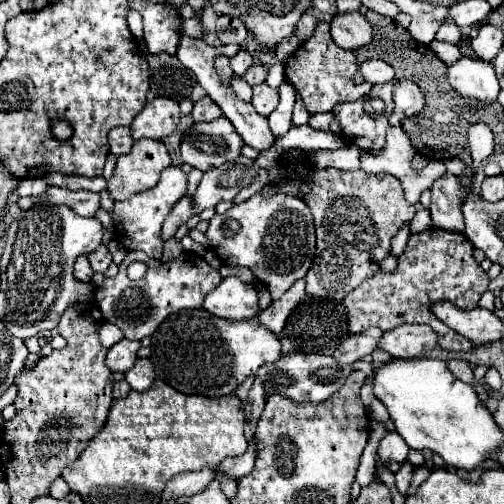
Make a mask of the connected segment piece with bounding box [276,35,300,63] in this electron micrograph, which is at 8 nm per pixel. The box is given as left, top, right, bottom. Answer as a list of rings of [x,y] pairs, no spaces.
[[[296,35],[290,36],[290,38],[285,38],[278,45],[276,50],[276,56],[278,60],[282,63],[286,61],[300,46],[300,42]]]

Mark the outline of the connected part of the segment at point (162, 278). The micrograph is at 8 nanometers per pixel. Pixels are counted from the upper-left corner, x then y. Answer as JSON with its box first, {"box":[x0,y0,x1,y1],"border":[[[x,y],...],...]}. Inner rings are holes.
{"box":[94,252,222,340],"border":[[[128,252],[120,264],[120,270],[114,278],[106,278],[104,284],[96,290],[94,298],[106,322],[118,326],[128,340],[142,340],[152,336],[154,330],[174,312],[184,308],[200,308],[206,294],[220,284],[222,276],[214,270],[202,256],[192,252],[182,252],[178,258],[170,262],[160,262],[146,258],[140,252]],[[142,260],[148,266],[148,272],[140,280],[128,280],[126,268],[130,262]]]}

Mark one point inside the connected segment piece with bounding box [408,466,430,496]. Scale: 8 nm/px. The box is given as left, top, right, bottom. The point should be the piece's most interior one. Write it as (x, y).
(421, 474)

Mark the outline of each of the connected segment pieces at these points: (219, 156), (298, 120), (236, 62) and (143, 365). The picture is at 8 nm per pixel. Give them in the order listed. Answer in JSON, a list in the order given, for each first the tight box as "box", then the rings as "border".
[{"box":[180,116,244,172],"border":[[[226,116],[212,122],[198,122],[180,144],[180,156],[202,172],[232,162],[240,156],[244,142]]]},{"box":[292,104,310,126],"border":[[[295,104],[292,114],[292,122],[296,126],[305,125],[308,123],[310,114],[306,110],[304,104]]]},{"box":[230,50,254,76],"border":[[[240,50],[236,56],[230,58],[230,66],[238,76],[242,76],[250,64],[254,64],[254,52],[250,50]]]},{"box":[124,358,154,392],"border":[[[138,358],[136,364],[124,374],[124,380],[132,386],[132,390],[146,392],[154,382],[154,368],[148,358]]]}]

